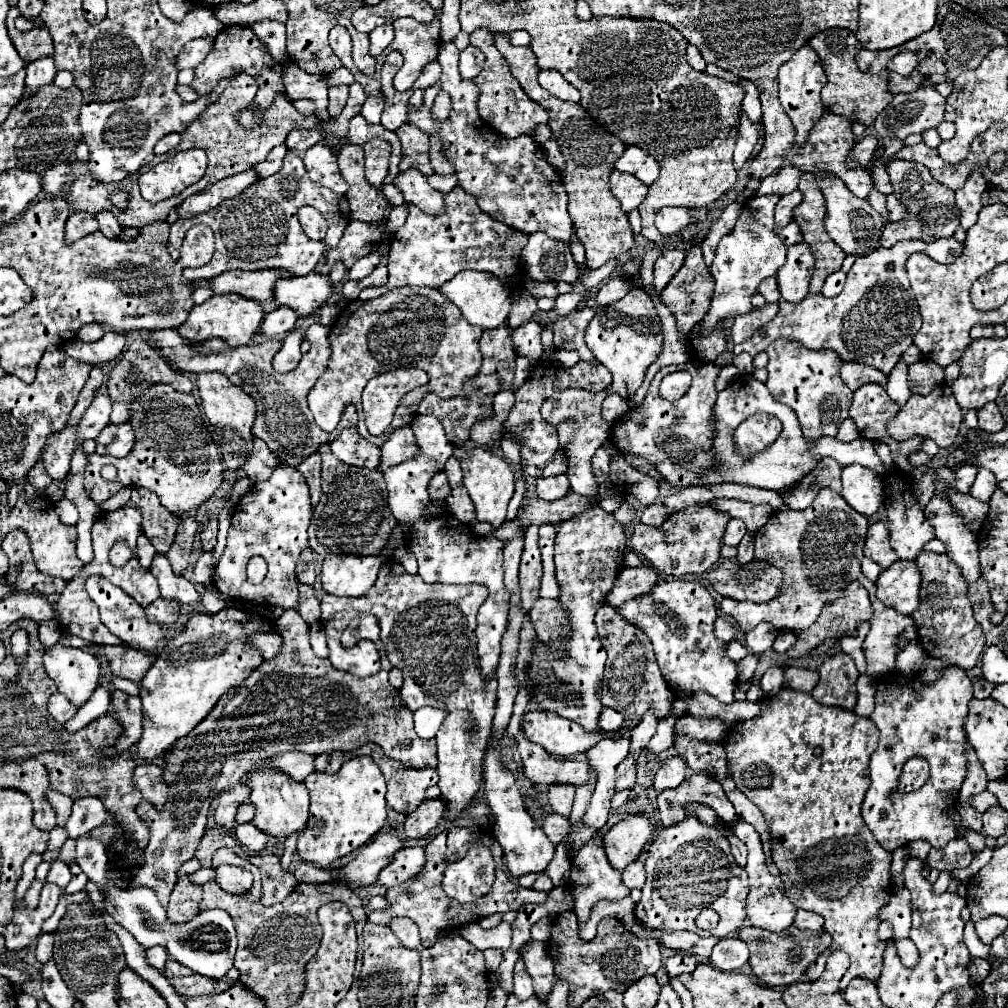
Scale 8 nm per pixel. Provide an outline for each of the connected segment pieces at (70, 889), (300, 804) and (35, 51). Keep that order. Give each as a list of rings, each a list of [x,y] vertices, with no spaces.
[[[69,863],[69,867],[71,867],[71,873],[73,873],[73,879],[71,879],[71,881],[67,885],[65,893],[73,894],[85,888],[87,877],[85,877],[85,873],[83,873],[83,871],[79,869],[79,865],[77,865],[77,863]]]
[[[257,771],[247,785],[253,787],[249,799],[257,809],[253,825],[259,831],[269,833],[273,837],[287,837],[305,829],[309,819],[309,793],[303,783],[297,783],[289,779],[289,775],[279,771]]]
[[[11,7],[9,15],[7,15],[7,29],[9,29],[9,37],[17,49],[17,53],[21,55],[21,59],[25,63],[33,63],[41,57],[53,57],[53,41],[49,39],[49,31],[47,27],[33,27],[31,31],[19,31],[15,27],[15,19],[19,17],[19,9]]]

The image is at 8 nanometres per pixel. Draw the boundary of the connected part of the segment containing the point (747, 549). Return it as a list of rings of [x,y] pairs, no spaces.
[[[745,535],[745,539],[739,543],[739,555],[737,555],[737,563],[743,565],[743,563],[749,563],[753,559],[753,535]]]

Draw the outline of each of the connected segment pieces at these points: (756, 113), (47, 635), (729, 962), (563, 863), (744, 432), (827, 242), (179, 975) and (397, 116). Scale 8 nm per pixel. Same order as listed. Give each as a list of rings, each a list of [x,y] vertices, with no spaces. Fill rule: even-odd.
[[[725,71],[725,79],[729,79],[729,81],[735,81],[735,83],[739,83],[739,85],[743,85],[747,91],[747,95],[745,95],[745,103],[743,103],[743,107],[745,107],[745,117],[751,121],[751,123],[759,123],[761,121],[761,103],[759,103],[759,91],[757,91],[757,87],[753,85],[753,83],[749,83],[749,81],[743,81],[743,79],[739,79],[739,77],[735,77],[733,73],[729,73],[729,71]]]
[[[43,623],[43,625],[39,625],[39,639],[41,639],[41,643],[43,643],[43,647],[45,649],[49,649],[49,647],[53,647],[57,641],[59,641],[59,637],[61,637],[61,627],[59,627],[59,623]]]
[[[721,939],[711,953],[711,965],[721,971],[737,971],[749,961],[749,947],[741,939]]]
[[[565,841],[555,847],[553,863],[547,867],[545,873],[551,877],[551,881],[553,881],[555,887],[567,887],[569,873],[571,873],[571,861],[565,855]]]
[[[767,413],[751,415],[741,423],[734,433],[734,442],[739,455],[743,459],[751,459],[753,455],[765,451],[773,439],[781,435],[781,423]]]
[[[803,173],[801,175],[801,183],[799,183],[799,191],[803,193],[803,203],[799,207],[795,207],[793,215],[795,215],[795,221],[799,223],[801,231],[803,231],[803,237],[805,237],[805,243],[809,245],[809,249],[813,251],[813,257],[815,257],[815,271],[813,271],[813,277],[811,277],[811,287],[809,287],[809,293],[819,293],[825,279],[839,271],[841,269],[841,263],[845,259],[845,253],[841,251],[841,247],[837,247],[837,243],[833,243],[833,239],[829,239],[825,227],[823,227],[823,217],[825,217],[825,197],[823,193],[819,191],[817,187],[817,181],[815,181],[815,175],[813,173]]]
[[[167,961],[167,979],[173,985],[173,989],[183,995],[183,997],[197,997],[197,995],[215,995],[223,993],[225,989],[231,987],[231,981],[225,979],[207,979],[187,967],[183,967],[177,961]]]
[[[381,71],[381,83],[383,83],[383,95],[385,95],[385,111],[381,117],[381,125],[389,131],[395,131],[407,121],[407,101],[413,89],[399,93],[393,89],[391,79],[385,79],[385,77],[387,77],[387,71]]]

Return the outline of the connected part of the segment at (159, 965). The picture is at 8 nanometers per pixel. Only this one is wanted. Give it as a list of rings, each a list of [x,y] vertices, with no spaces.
[[[153,947],[149,951],[145,951],[147,955],[147,963],[151,967],[155,967],[159,973],[165,973],[165,961],[167,961],[167,951],[163,947]]]

